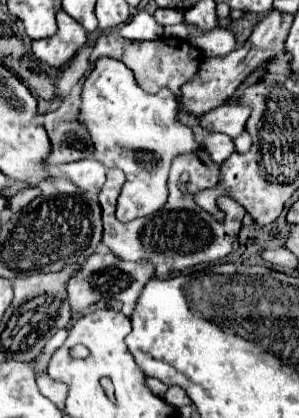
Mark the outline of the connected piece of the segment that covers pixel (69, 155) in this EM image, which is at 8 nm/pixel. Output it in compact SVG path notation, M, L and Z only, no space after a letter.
M84 78L72 88L66 100L62 100L58 110L52 110L44 116L44 128L52 142L52 154L46 158L46 164L66 164L82 160L94 152L92 138L90 134L86 134L88 130L78 122L82 82Z

